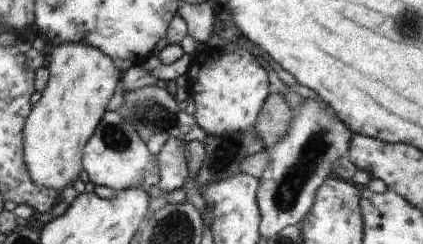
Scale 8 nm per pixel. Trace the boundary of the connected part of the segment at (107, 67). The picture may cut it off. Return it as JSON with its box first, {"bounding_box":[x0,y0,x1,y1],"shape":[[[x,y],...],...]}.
{"bounding_box":[26,41,120,193],"shape":[[[75,41],[73,44],[55,46],[46,56],[49,78],[40,99],[34,104],[34,113],[30,113],[30,121],[26,124],[26,165],[30,165],[30,177],[37,186],[62,193],[66,185],[74,183],[83,166],[83,150],[96,133],[108,107],[108,101],[114,95],[114,89],[120,81],[120,71],[114,67],[113,58],[108,57],[102,50]]]}

